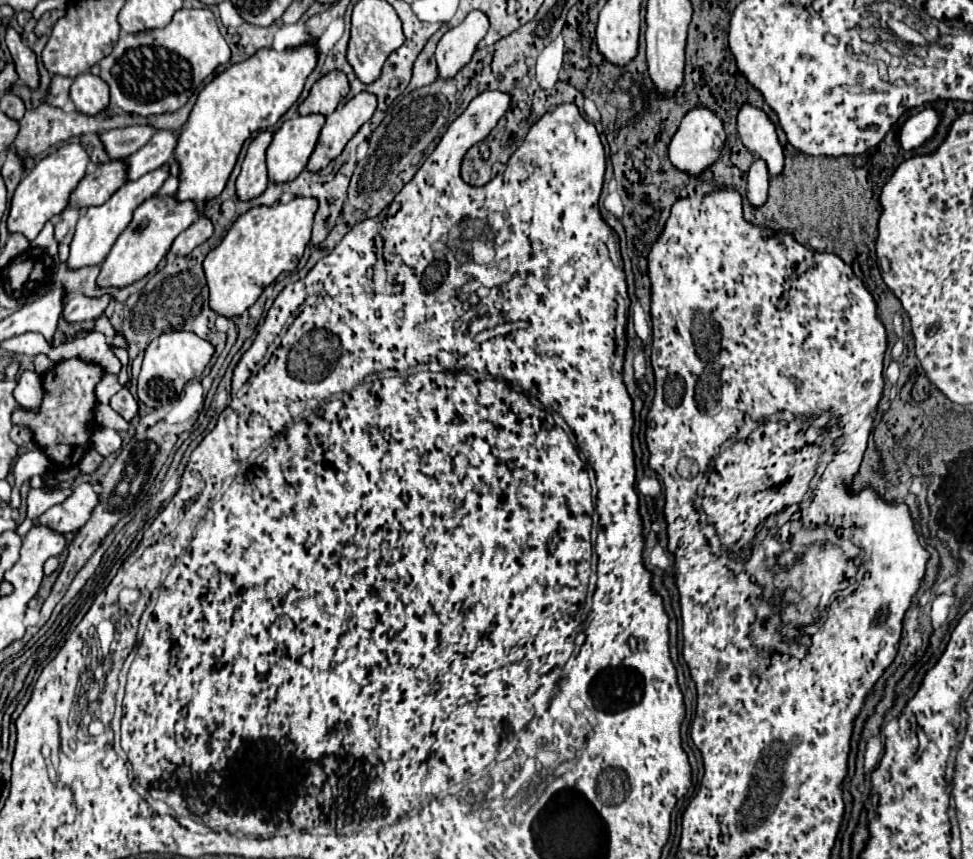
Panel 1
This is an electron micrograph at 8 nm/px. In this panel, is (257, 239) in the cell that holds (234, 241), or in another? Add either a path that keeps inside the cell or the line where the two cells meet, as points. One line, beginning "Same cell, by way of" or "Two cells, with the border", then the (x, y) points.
Same cell, by way of (243, 250)

